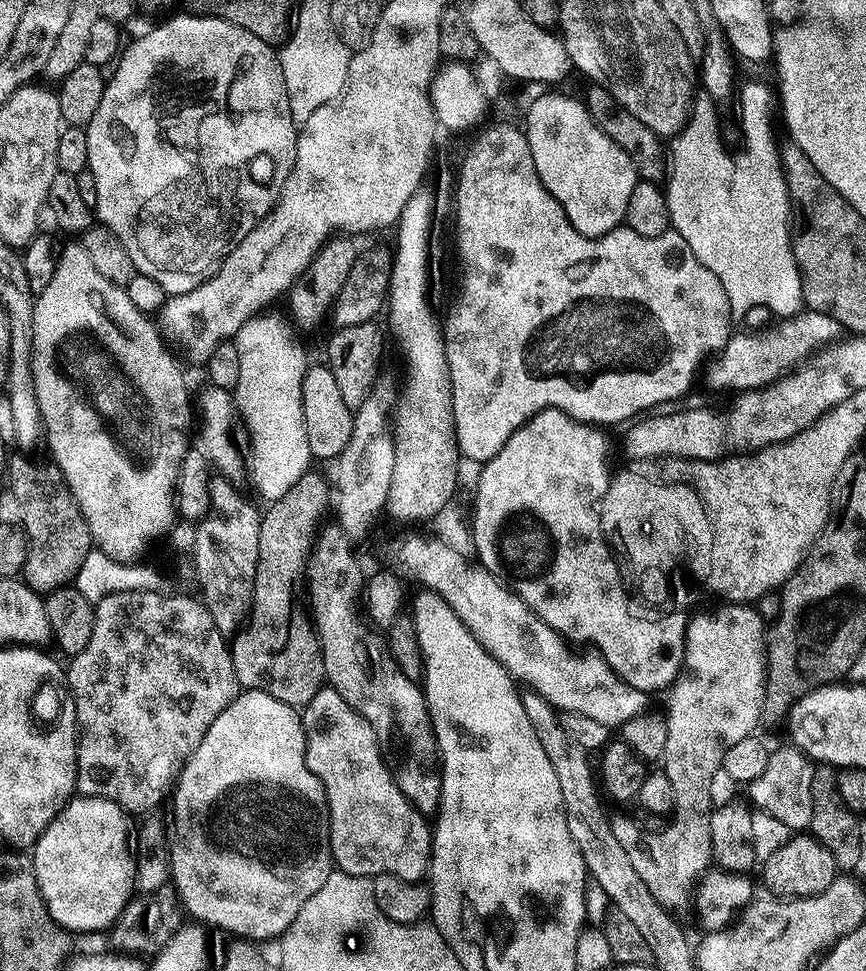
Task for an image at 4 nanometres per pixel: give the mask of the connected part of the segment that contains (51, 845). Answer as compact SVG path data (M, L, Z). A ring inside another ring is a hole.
M77 795L68 801L68 804L54 818L54 822L50 822L50 826L46 826L46 830L36 839L30 855L34 862L34 874L38 878L38 890L46 902L54 922L58 922L63 928L67 928L69 932L79 934L79 932L100 932L103 928L104 931L111 929L112 925L124 915L129 907L128 899L134 896L136 892L136 858L133 845L130 843L130 832L128 836L128 820L130 820L129 813L106 798Z

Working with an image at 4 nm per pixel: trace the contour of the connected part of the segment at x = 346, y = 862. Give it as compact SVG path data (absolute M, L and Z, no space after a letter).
M330 686L321 687L302 708L306 766L322 782L328 799L328 829L335 867L351 876L397 876L403 880L423 881L432 863L432 828L425 813L408 801L397 782L393 769L380 746L376 732Z

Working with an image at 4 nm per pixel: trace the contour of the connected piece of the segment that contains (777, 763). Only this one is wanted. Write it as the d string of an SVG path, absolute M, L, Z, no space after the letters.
M785 746L785 748L772 750L762 776L747 785L746 790L748 790L749 796L747 799L759 811L770 814L770 818L778 818L778 822L782 822L787 828L811 829L814 818L814 774L816 769L817 765L799 749Z

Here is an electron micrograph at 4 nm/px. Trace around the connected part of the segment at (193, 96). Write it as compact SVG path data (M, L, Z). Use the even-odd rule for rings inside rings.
M183 15L184 16L172 16L169 20L162 21L157 28L150 29L145 36L138 37L129 48L127 45L127 47L121 51L119 55L118 70L115 71L112 78L106 81L104 93L102 94L102 102L98 102L98 111L94 113L94 118L86 126L88 129L88 141L90 142L88 171L94 174L94 187L98 189L98 202L96 203L94 212L98 217L99 223L109 228L114 234L118 234L118 242L122 242L122 246L126 246L126 254L130 254L130 258L134 262L134 266L139 275L154 278L154 282L158 282L158 286L162 286L162 290L165 294L171 294L173 296L186 294L190 290L194 290L198 286L205 284L206 281L214 276L224 265L230 253L232 253L259 224L264 223L264 221L268 219L277 201L280 199L280 192L284 189L284 183L287 182L290 178L290 174L294 170L296 138L298 135L298 126L290 114L290 98L286 94L286 78L282 78L282 66L280 65L277 49L273 47L273 45L265 42L262 38L250 34L250 30L242 30L242 26L234 26L229 20L223 20L217 16Z

